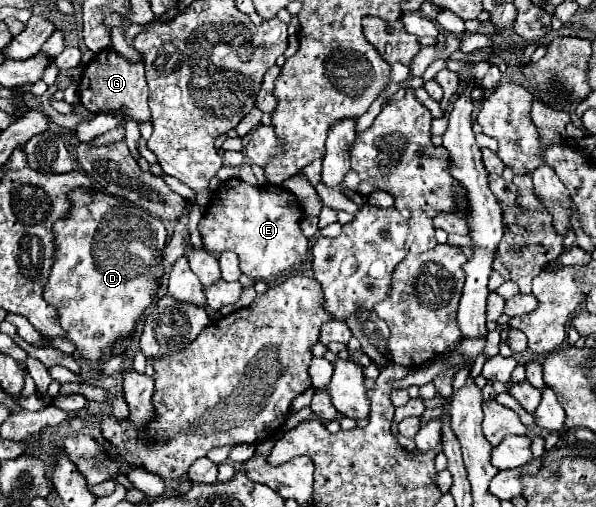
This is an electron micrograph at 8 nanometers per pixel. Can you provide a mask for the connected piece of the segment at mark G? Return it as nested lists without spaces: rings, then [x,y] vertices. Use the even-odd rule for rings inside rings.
[[[112,47],[100,51],[84,69],[84,75],[82,75],[80,85],[78,85],[78,97],[80,97],[80,103],[92,113],[122,111],[122,115],[124,115],[124,121],[116,129],[110,129],[108,133],[92,139],[90,145],[106,145],[106,143],[122,141],[128,119],[134,119],[136,123],[150,121],[150,109],[148,109],[148,103],[146,103],[148,101],[148,85],[146,85],[146,77],[144,77],[144,57],[142,57],[142,53],[140,53],[140,61],[130,63],[126,57],[122,57]]]

